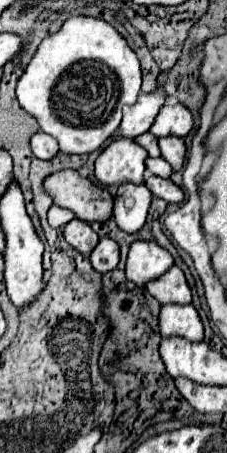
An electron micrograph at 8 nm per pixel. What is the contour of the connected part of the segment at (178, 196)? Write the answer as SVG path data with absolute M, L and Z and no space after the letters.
M150 177L148 181L146 181L146 185L150 187L150 191L156 195L156 197L160 197L160 199L164 199L166 203L180 203L182 199L184 199L184 191L178 187L178 185L174 185L170 179L162 179L162 177Z

